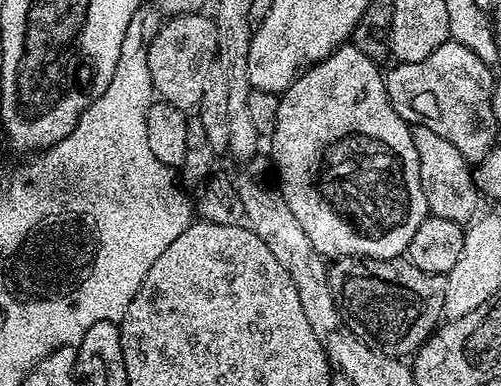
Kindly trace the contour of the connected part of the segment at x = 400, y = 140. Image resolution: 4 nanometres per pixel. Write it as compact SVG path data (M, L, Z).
M352 43L341 45L329 57L324 57L318 65L311 65L302 71L289 86L279 103L279 119L275 123L275 131L271 135L273 141L273 165L277 168L276 184L279 186L282 198L287 207L291 209L299 224L303 227L304 234L311 239L315 251L321 253L325 259L339 257L374 257L386 261L392 257L401 257L411 243L415 231L419 231L419 223L429 213L427 199L423 195L421 176L419 175L419 155L415 151L413 130L408 121L401 118L395 111L391 99L385 90L385 79L378 62L371 60L363 51L356 49Z

